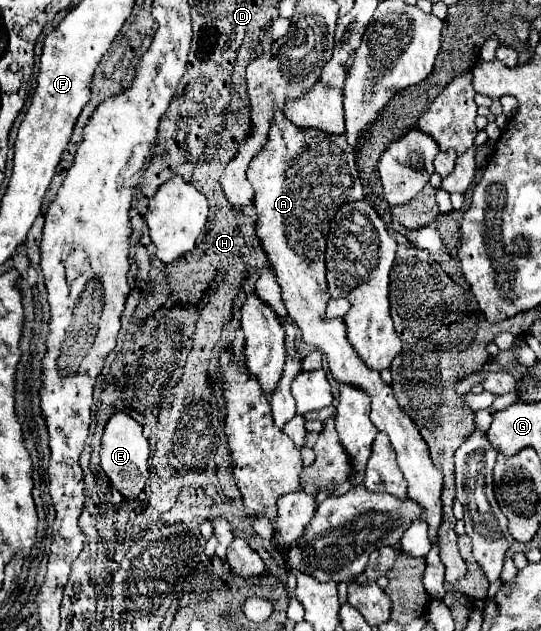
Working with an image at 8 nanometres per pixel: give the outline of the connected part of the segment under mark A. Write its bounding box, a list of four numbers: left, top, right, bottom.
[248,111,442,543]

